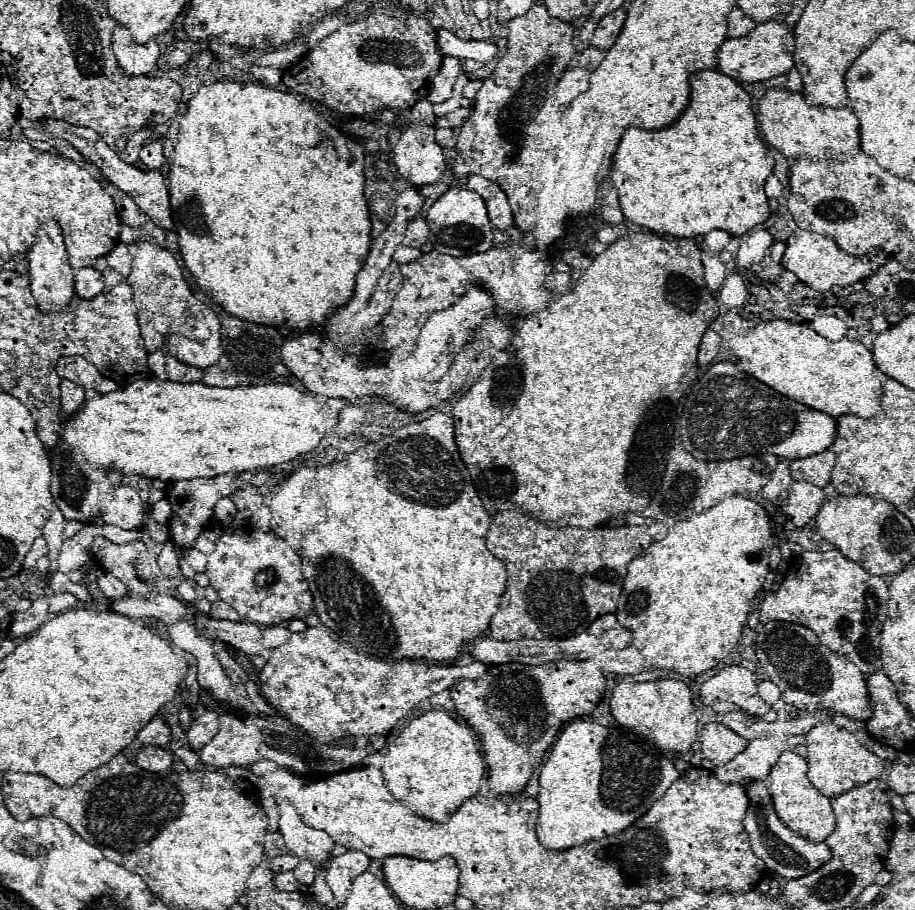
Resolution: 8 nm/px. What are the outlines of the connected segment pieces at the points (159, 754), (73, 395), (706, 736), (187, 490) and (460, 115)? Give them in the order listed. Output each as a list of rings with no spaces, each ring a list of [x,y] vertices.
[[[145,747],[139,757],[137,757],[137,765],[143,767],[145,771],[153,771],[153,773],[167,773],[171,767],[171,757],[169,753],[165,753],[163,749],[155,749],[155,747]]]
[[[65,379],[61,381],[59,389],[61,389],[61,407],[63,407],[63,413],[65,413],[67,417],[75,417],[75,415],[81,411],[83,403],[85,403],[85,393],[83,393],[83,389],[77,387],[77,385],[71,383],[71,381],[65,381]]]
[[[711,721],[701,731],[701,751],[713,765],[731,761],[745,747],[745,739],[731,731],[727,725]]]
[[[217,475],[217,477],[209,477],[209,479],[187,479],[187,481],[177,481],[169,487],[167,491],[167,499],[175,511],[175,519],[171,523],[171,537],[173,541],[181,543],[181,545],[191,545],[193,539],[197,537],[197,533],[201,531],[201,527],[209,521],[211,515],[211,507],[221,499],[227,497],[239,483],[231,477],[231,475]]]
[[[457,109],[457,111],[453,111],[453,113],[449,113],[449,115],[445,115],[445,117],[435,117],[433,119],[433,127],[435,129],[441,129],[441,127],[445,127],[445,129],[459,129],[461,127],[461,123],[463,123],[463,119],[469,115],[469,109]]]

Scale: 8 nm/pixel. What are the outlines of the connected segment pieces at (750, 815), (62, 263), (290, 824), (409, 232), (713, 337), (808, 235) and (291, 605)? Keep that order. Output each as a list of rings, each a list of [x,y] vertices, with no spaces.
[[[745,781],[745,795],[747,795],[747,811],[743,819],[745,831],[751,835],[753,853],[775,873],[785,879],[797,879],[809,871],[815,871],[829,859],[829,847],[823,841],[811,841],[795,831],[791,831],[777,815],[771,793],[763,781]]]
[[[45,223],[39,231],[39,241],[27,255],[29,261],[29,287],[43,313],[63,311],[65,305],[71,305],[75,297],[75,271],[69,265],[67,253],[63,249],[63,239],[55,223]]]
[[[281,803],[279,809],[279,831],[283,835],[285,847],[297,857],[311,859],[315,861],[315,865],[321,865],[325,861],[325,855],[333,847],[333,839],[325,831],[317,831],[305,825],[291,803]]]
[[[411,219],[407,223],[407,229],[403,233],[401,245],[403,247],[413,247],[419,249],[427,239],[427,221],[425,219]]]
[[[707,329],[707,331],[703,333],[703,339],[701,339],[699,363],[701,363],[701,365],[711,363],[711,361],[717,357],[717,353],[719,353],[719,345],[721,345],[721,337],[719,337],[719,333],[713,331],[713,329]]]
[[[795,229],[789,239],[787,239],[787,251],[785,251],[785,259],[783,265],[785,269],[793,271],[797,275],[797,279],[801,279],[803,283],[807,283],[809,287],[813,287],[815,291],[829,291],[835,285],[851,285],[855,281],[861,279],[869,279],[875,271],[879,271],[879,265],[884,264],[888,256],[882,251],[870,255],[847,255],[837,243],[835,239],[827,237],[827,235],[819,235],[807,229]]]
[[[255,527],[221,533],[213,551],[207,555],[205,575],[217,597],[229,603],[245,621],[277,625],[289,623],[291,619],[305,619],[313,611],[299,555],[281,537],[263,529]]]

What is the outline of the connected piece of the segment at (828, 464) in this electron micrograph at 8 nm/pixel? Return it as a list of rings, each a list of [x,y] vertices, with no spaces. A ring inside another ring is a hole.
[[[829,449],[805,459],[793,459],[791,461],[793,479],[805,479],[819,487],[825,487],[825,483],[831,479],[833,465],[835,465],[835,455]]]

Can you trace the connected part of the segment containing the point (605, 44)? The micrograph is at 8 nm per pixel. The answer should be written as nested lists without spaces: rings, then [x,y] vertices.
[[[615,9],[609,15],[605,15],[603,19],[599,19],[591,43],[597,47],[603,47],[603,49],[611,49],[623,29],[625,17],[627,17],[627,13],[623,9]]]

